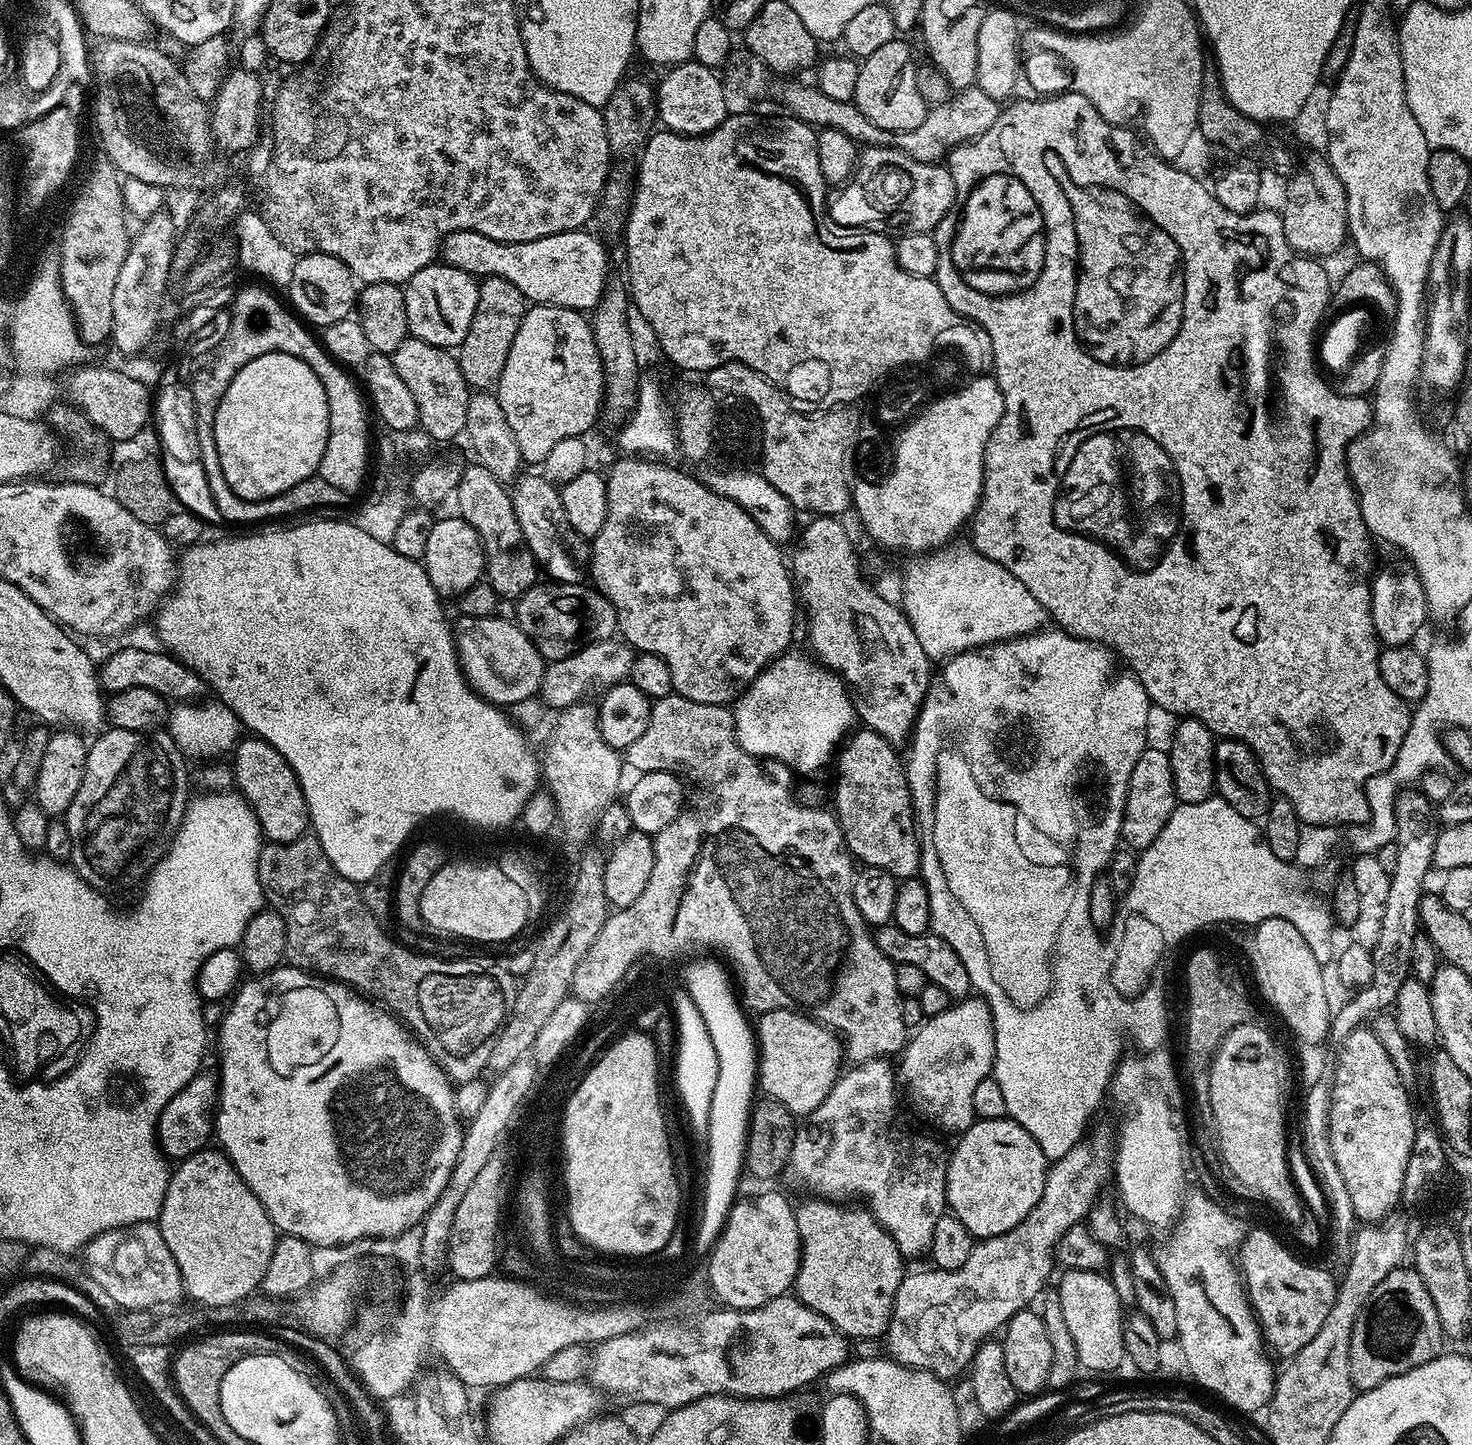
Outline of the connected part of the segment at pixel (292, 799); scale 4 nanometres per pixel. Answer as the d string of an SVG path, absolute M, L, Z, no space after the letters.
M259 738L241 739L234 749L234 784L241 796L247 800L260 823L265 841L285 844L299 840L309 831L308 807L302 794L302 786L290 770L286 758L274 750L265 740Z

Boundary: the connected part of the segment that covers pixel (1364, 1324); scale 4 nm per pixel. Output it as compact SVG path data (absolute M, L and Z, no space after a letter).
M1412 1266L1396 1268L1370 1294L1350 1338L1350 1378L1353 1389L1365 1392L1414 1366L1422 1366L1445 1351L1446 1335L1430 1291Z

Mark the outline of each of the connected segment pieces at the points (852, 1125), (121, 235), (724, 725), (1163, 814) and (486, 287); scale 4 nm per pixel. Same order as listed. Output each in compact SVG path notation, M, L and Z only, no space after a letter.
M887 1059L867 1060L861 1064L852 1066L852 1069L845 1071L843 1075L837 1079L836 1085L830 1090L830 1094L826 1094L826 1098L819 1106L815 1108L807 1117L808 1125L801 1127L796 1133L794 1142L792 1143L792 1153L786 1165L787 1175L792 1175L792 1180L800 1188L805 1188L808 1194L816 1198L823 1198L833 1202L844 1202L849 1198L847 1196L857 1196L857 1201L863 1202L868 1211L876 1217L881 1225L894 1238L894 1242L898 1246L901 1256L911 1258L911 1256L920 1256L929 1251L932 1247L932 1239L934 1238L934 1225L938 1223L938 1218L942 1218L946 1214L946 1174L948 1173L948 1156L946 1148L939 1144L932 1136L923 1136L920 1132L915 1132L910 1125L904 1121L904 1116L900 1113L900 1100L896 1097L896 1084L898 1088L898 1072L895 1067L892 1068Z
M100 158L68 208L58 255L60 285L76 317L76 328L89 346L103 340L105 343L112 335L114 285L118 283L118 270L126 262L130 243L127 219L122 177L107 158Z
M675 694L652 701L650 722L646 730L630 746L623 749L622 756L637 768L640 774L674 772L676 764L698 762L700 754L716 750L716 754L726 754L720 750L742 750L736 740L736 717L727 704L707 704L690 702L690 698Z
M1145 747L1138 762L1134 762L1134 774L1130 774L1124 803L1120 834L1123 843L1132 850L1143 850L1151 846L1154 838L1162 834L1166 822L1171 818L1172 811L1176 809L1178 803L1174 790L1174 774L1167 751L1163 747L1161 749L1152 747Z
M486 276L479 281L480 297L478 306L474 306L474 322L466 330L466 338L458 349L458 359L462 378L466 378L469 389L492 390L502 378L502 369L506 366L506 354L514 346L514 334L526 311L526 299L518 287L501 277Z

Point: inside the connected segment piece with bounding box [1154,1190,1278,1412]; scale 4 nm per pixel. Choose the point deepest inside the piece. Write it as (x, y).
(1223, 1345)

